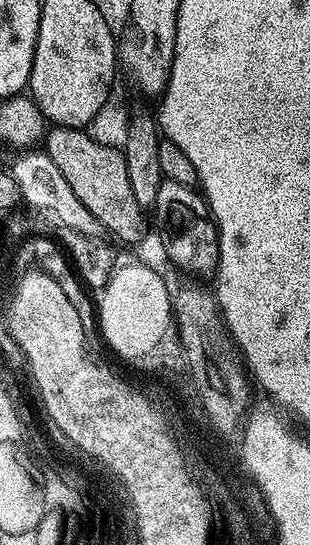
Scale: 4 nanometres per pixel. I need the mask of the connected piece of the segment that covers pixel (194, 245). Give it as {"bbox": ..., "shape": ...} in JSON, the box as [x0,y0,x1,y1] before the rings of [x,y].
{"bbox":[154,179,220,278],"shape":[[[164,179],[158,187],[154,212],[165,255],[184,273],[211,278],[220,262],[220,233],[207,200],[193,187]]]}

